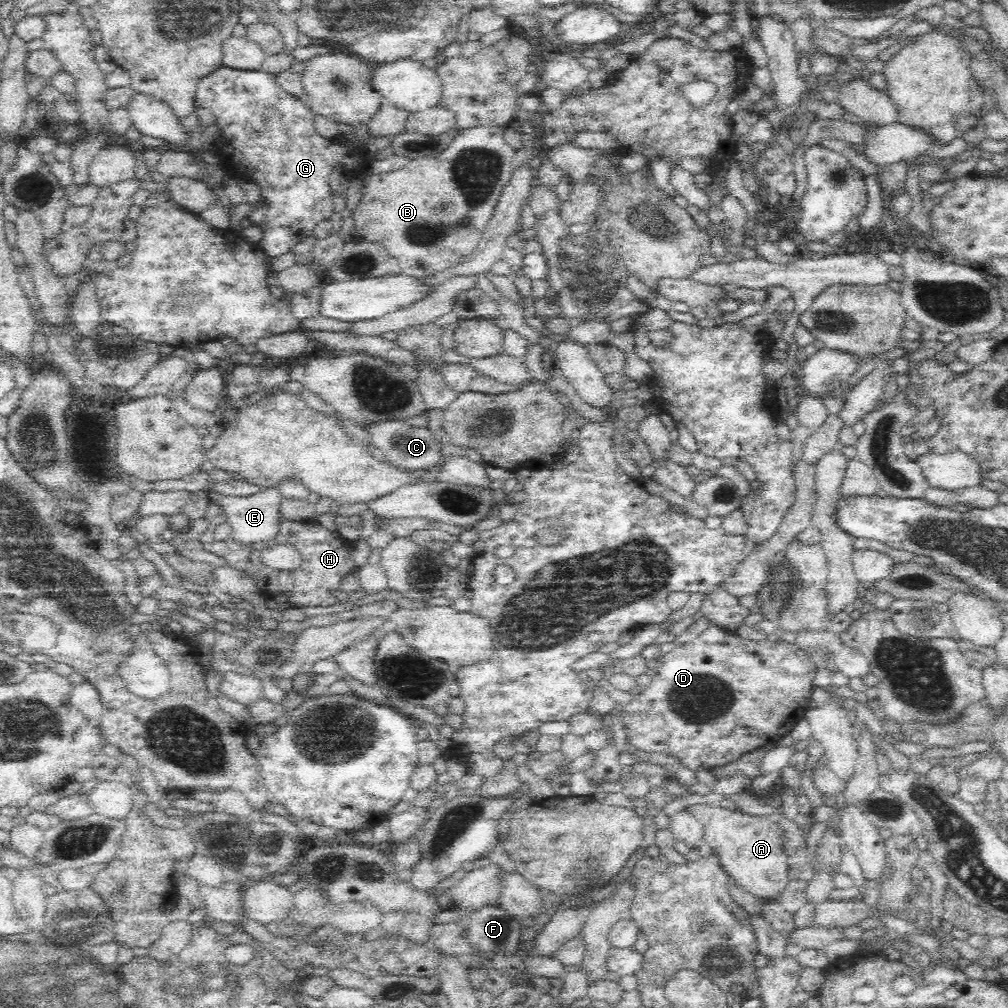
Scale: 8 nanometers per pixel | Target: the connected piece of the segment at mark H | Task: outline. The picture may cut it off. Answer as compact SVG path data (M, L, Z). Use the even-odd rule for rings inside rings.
M209 505L205 512L205 518L209 522L207 530L200 534L199 546L209 549L218 556L227 560L227 565L245 571L256 581L256 586L267 597L276 593L283 593L284 597L294 606L330 606L337 603L333 595L339 589L342 578L352 570L355 562L350 554L352 541L344 539L337 531L327 530L316 521L292 521L286 519L278 510L278 532L272 538L264 538L254 542L252 546L245 542L238 542L231 534L224 540L217 540L214 536L216 526L226 521L226 515L216 505ZM270 545L292 545L302 558L301 564L295 570L278 571L267 567L259 558L260 552Z

